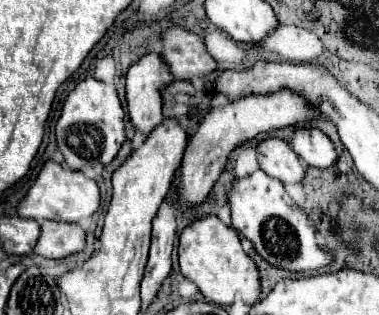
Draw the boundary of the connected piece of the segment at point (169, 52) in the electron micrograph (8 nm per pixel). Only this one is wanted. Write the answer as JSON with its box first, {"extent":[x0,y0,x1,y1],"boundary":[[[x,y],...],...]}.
{"extent":[161,25,217,79],"boundary":[[[173,25],[161,33],[161,43],[161,59],[165,59],[165,65],[175,79],[203,77],[217,67],[203,45],[203,37],[193,31]]]}

